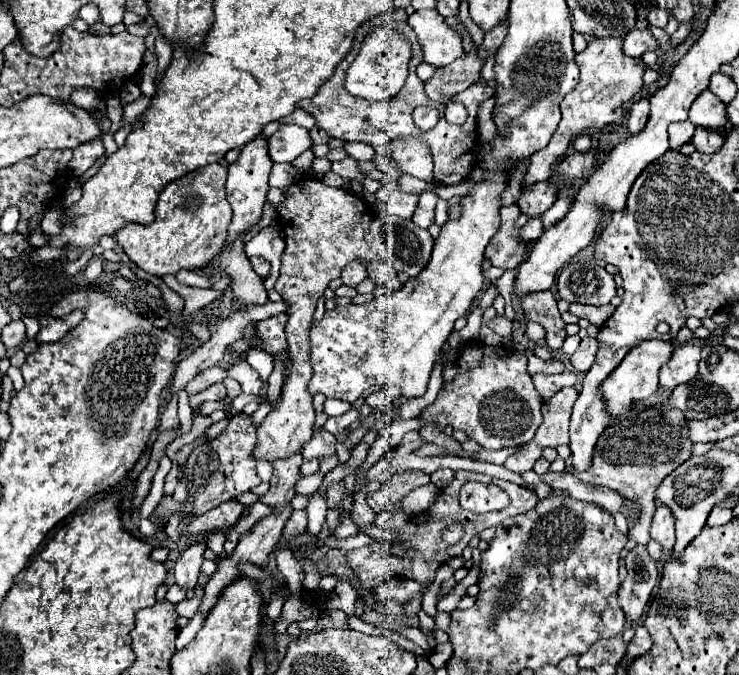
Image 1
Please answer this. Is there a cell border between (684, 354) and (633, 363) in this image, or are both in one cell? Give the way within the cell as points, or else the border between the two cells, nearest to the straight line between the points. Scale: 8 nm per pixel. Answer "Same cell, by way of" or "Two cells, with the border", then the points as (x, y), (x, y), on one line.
Two cells, with the border (661, 387), (660, 370), (661, 367), (663, 365), (666, 365), (667, 361), (671, 359), (671, 355), (673, 354), (675, 345)

